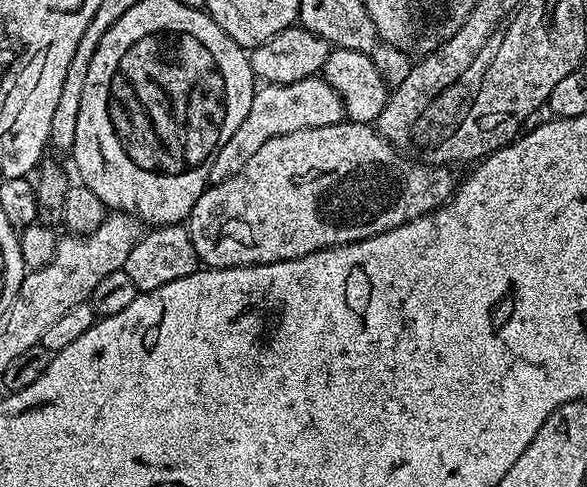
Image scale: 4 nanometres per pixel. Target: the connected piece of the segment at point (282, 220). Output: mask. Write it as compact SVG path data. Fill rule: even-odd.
M342 120L336 125L326 127L310 127L302 131L290 131L290 135L271 137L262 143L262 148L244 164L242 171L230 179L226 179L217 185L209 185L204 194L194 203L192 214L186 222L186 228L190 239L194 243L194 251L197 258L205 266L213 269L238 269L241 265L269 265L279 261L293 261L299 257L305 257L311 253L317 253L320 249L333 249L336 245L349 245L355 241L365 241L374 235L382 235L394 227L402 227L422 215L431 213L456 192L457 178L452 178L453 170L443 165L426 165L422 161L409 160L399 149L395 149L379 129L372 125L363 125L357 121Z

